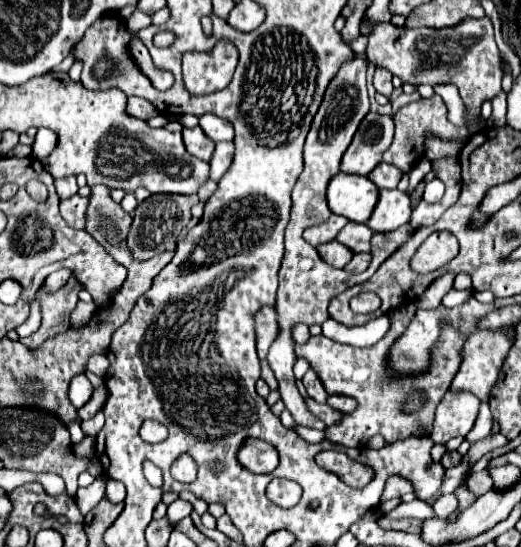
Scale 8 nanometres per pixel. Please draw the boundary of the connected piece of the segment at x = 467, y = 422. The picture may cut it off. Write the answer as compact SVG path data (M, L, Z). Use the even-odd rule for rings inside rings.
M449 390L437 406L431 440L437 444L447 444L455 436L467 436L475 424L479 404L479 398L471 392Z

